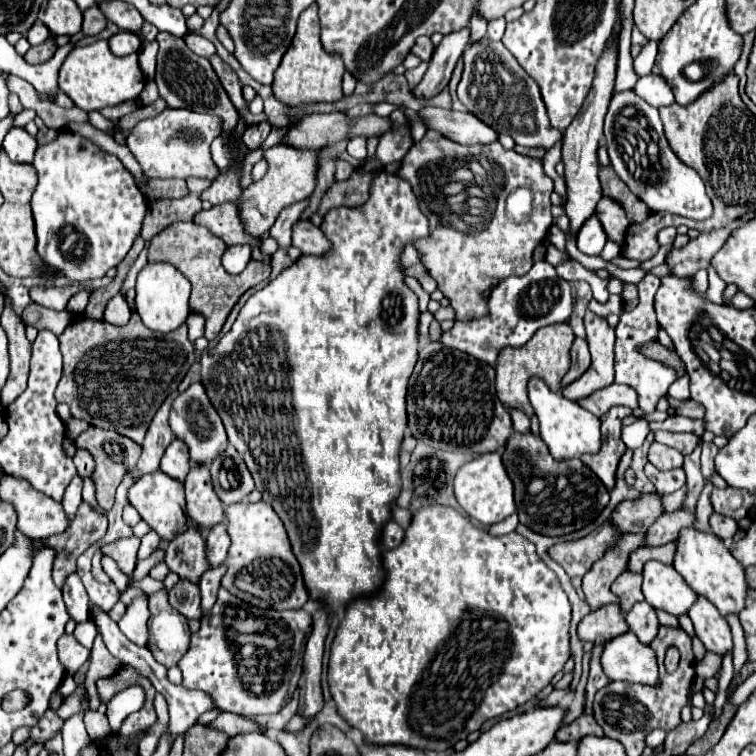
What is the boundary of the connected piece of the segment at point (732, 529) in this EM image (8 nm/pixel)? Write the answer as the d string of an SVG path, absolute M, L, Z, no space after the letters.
M714 514L714 516L710 518L710 528L712 528L712 532L714 532L716 536L720 536L720 540L730 542L732 536L736 534L736 530L738 530L738 524L736 524L736 520L728 520L726 516Z

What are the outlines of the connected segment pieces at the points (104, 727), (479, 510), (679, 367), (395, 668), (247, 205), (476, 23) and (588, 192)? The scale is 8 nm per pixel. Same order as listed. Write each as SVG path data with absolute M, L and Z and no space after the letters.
M90 710L90 712L84 716L84 724L86 724L88 736L90 736L92 740L102 740L104 736L110 734L108 718L106 718L106 714L102 714L102 712Z
M498 452L492 454L480 454L478 458L470 460L468 464L464 464L454 478L454 494L458 504L462 506L462 510L478 520L484 526L492 526L496 522L502 522L504 518L508 518L510 514L516 512L514 506L514 486L512 480L506 474L506 468L502 464L502 458Z
M656 340L640 346L638 350L640 350L644 356L652 358L652 360L658 360L658 362L662 362L662 364L666 364L666 366L672 366L672 368L676 370L678 378L682 377L686 371L683 361L678 358L678 354L676 354L674 350L670 350L670 348L666 348L666 346L662 346L662 344L656 342Z
M450 506L424 508L414 512L404 542L398 548L384 552L384 568L388 576L378 594L370 598L358 598L346 608L346 616L340 622L340 628L330 648L328 662L328 688L336 702L336 710L350 724L350 728L362 732L364 742L368 744L400 744L416 750L444 752L452 748L458 740L464 740L470 732L480 730L482 722L502 716L504 712L510 712L516 706L532 700L542 688L552 682L552 678L564 668L566 660L570 658L570 602L558 582L558 576L540 560L534 544L518 532L496 538L490 536L484 528L470 524L468 518L464 518L458 510Z
M282 142L268 148L264 152L264 158L270 164L266 176L244 190L244 200L240 200L238 206L240 218L244 220L244 224L248 224L248 232L256 232L256 234L264 234L266 230L270 230L282 208L300 202L312 194L312 190L316 188L320 150L294 148Z
M474 16L472 18L472 22L470 22L470 40L468 40L468 46L472 46L474 42L478 42L478 40L482 40L484 36L486 36L486 24L482 24L482 20L478 18L478 16Z
M610 46L602 52L600 64L596 66L596 78L592 84L592 92L588 94L588 100L584 102L584 108L580 110L580 116L576 116L576 120L568 126L568 130L564 132L562 138L562 162L564 162L564 180L566 180L566 188L568 188L568 200L564 206L566 216L570 218L570 234L576 238L578 230L582 228L582 224L596 212L596 204L602 198L602 188L598 182L598 142L602 138L602 124L604 124L604 116L608 110L608 102L612 98L612 88L614 88L614 80L616 80L616 56L618 56L618 48Z

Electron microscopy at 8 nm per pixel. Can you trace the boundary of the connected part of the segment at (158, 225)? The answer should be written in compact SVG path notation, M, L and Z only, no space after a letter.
M192 176L186 182L190 196L186 196L182 200L164 200L164 204L150 204L150 210L144 220L144 228L142 228L142 238L146 242L150 242L156 234L160 234L168 224L172 224L176 220L192 222L194 216L202 210L200 192L204 192L204 188L208 188L210 180Z

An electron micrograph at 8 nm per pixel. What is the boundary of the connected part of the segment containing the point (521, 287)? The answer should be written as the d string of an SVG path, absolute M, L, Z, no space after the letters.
M540 260L524 276L508 276L498 286L494 286L488 298L488 312L482 318L468 322L456 320L450 330L442 332L440 344L446 348L466 352L478 358L480 362L494 366L500 350L520 348L534 336L536 330L548 324L568 322L572 304L574 304L572 286L556 274L552 264Z

